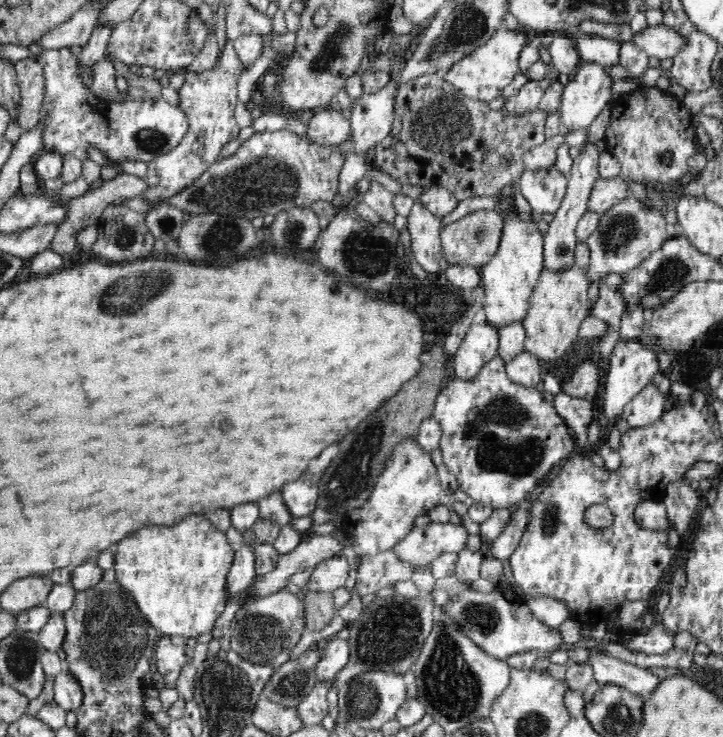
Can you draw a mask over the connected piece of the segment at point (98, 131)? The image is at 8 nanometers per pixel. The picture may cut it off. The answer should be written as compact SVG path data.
M70 47L43 49L36 59L42 64L44 76L45 94L38 112L38 125L42 127L42 149L46 152L58 153L60 156L72 155L83 161L88 158L90 146L117 162L141 160L149 163L157 156L170 152L184 138L188 130L185 112L178 105L168 104L162 97L132 98L128 94L122 94L120 100L103 100L96 97L92 88L86 88L79 66L79 56L74 56Z

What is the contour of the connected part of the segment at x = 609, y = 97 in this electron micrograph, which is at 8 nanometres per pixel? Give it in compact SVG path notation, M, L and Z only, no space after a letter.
M582 63L573 80L564 85L564 92L560 96L561 102L557 109L560 123L562 122L568 131L588 129L602 109L613 102L616 93L614 83L603 66L596 63Z

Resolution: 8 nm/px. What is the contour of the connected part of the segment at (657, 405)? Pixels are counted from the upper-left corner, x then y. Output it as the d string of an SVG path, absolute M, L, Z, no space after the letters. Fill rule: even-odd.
M649 383L624 407L624 420L631 429L653 424L664 412L664 397L664 394Z

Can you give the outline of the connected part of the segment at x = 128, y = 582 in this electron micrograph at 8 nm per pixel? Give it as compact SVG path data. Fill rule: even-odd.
M188 516L182 524L150 526L126 536L116 546L114 556L115 580L134 598L144 618L163 635L196 637L212 632L216 619L226 606L226 576L232 567L235 552L226 535L214 528L202 516Z

